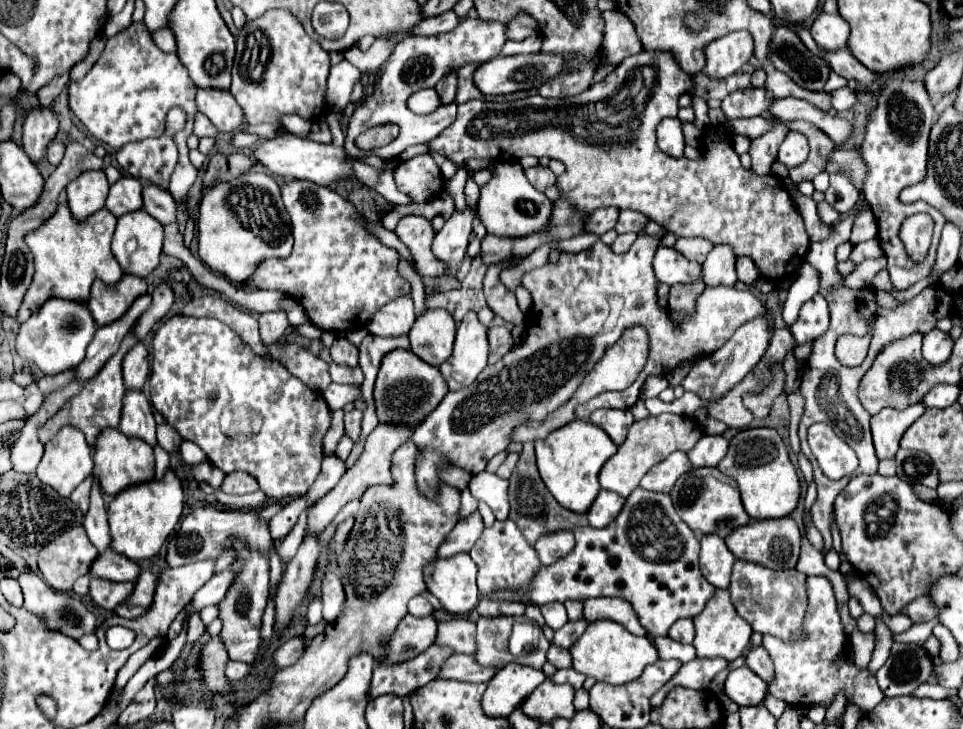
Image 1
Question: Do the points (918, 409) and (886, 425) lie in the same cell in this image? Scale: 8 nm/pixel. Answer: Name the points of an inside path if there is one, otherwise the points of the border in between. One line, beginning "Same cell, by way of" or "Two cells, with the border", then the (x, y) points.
Same cell, by way of (902, 422)

